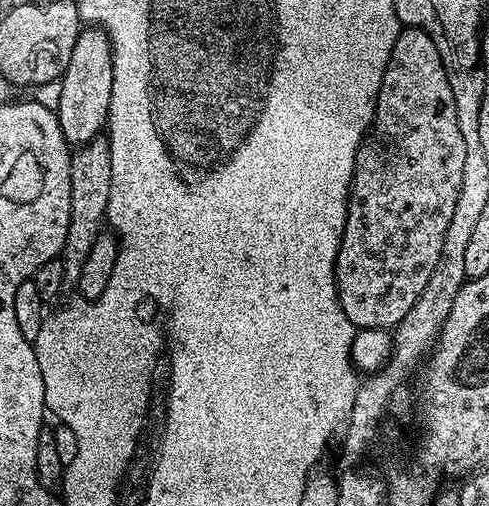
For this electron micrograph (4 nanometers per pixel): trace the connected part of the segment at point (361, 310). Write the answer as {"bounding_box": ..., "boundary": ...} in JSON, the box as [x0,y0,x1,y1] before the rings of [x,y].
{"bounding_box":[337,28,467,330],"boundary":[[[402,28],[400,35],[395,39],[395,47],[391,47],[387,71],[383,71],[383,83],[379,87],[377,112],[372,126],[355,155],[345,230],[337,252],[337,298],[343,307],[343,315],[347,315],[347,319],[351,319],[351,323],[357,329],[392,330],[401,322],[403,315],[407,315],[407,311],[415,307],[419,295],[423,295],[423,287],[427,287],[427,279],[431,279],[431,271],[435,271],[435,263],[439,263],[439,251],[443,251],[443,235],[447,235],[447,226],[451,224],[451,215],[455,212],[455,202],[459,200],[459,187],[463,187],[463,162],[466,155],[467,147],[463,147],[459,119],[455,119],[455,95],[451,95],[451,83],[447,83],[447,71],[443,67],[443,59],[439,59],[439,47],[435,47],[431,35],[427,35],[421,29]]]}

